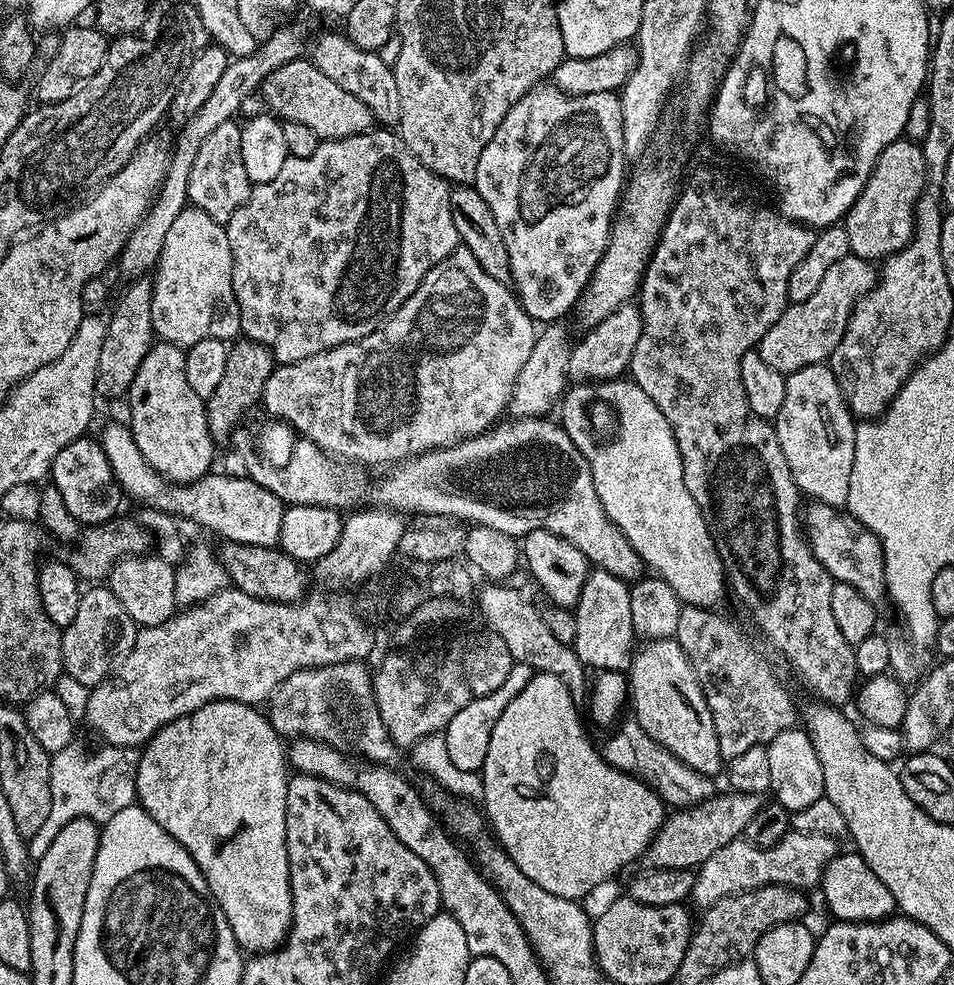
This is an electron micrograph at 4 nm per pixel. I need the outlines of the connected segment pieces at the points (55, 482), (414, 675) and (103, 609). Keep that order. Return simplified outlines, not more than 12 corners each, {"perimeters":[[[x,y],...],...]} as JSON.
{"perimeters":[[[99,439],[62,446],[50,484],[81,526],[117,519],[120,483]],[[497,632],[392,652],[371,677],[397,749],[443,733],[514,663]],[[107,586],[80,593],[60,633],[64,672],[90,689],[116,670],[138,625]]]}

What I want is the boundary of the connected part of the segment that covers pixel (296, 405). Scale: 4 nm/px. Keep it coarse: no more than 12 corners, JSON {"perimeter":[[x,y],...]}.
{"perimeter":[[460,246],[262,408],[341,462],[489,431],[537,325]]}

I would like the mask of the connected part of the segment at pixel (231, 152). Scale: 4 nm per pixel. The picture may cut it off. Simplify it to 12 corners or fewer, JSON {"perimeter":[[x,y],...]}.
{"perimeter":[[222,122],[190,170],[188,203],[227,225],[252,192],[241,125]]}

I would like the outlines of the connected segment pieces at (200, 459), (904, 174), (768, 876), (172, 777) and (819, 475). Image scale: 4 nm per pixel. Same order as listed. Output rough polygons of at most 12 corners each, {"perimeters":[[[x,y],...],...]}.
{"perimeters":[[[153,343],[128,391],[134,442],[192,484],[218,445],[185,349]],[[890,142],[842,221],[851,255],[883,262],[916,228],[924,149]],[[789,830],[743,838],[695,869],[700,910],[771,884],[815,889],[837,841]],[[215,700],[139,753],[136,799],[248,954],[292,926],[285,741]],[[827,363],[787,373],[774,427],[796,487],[843,509],[857,421]]]}

